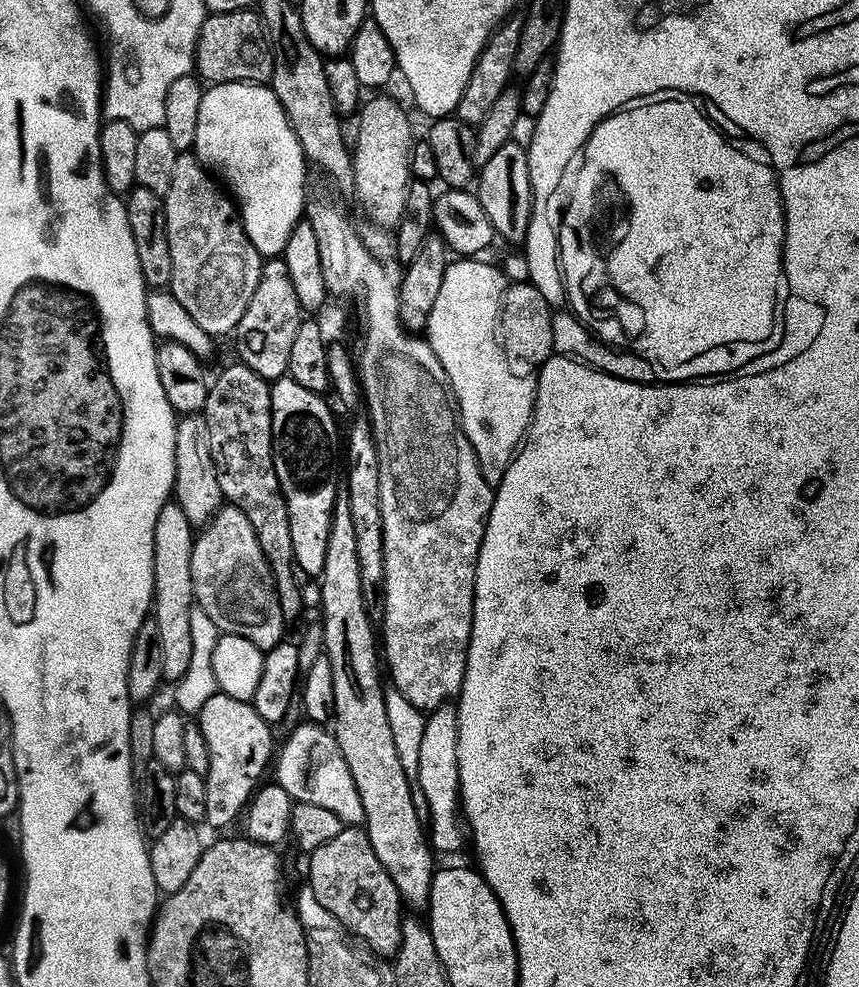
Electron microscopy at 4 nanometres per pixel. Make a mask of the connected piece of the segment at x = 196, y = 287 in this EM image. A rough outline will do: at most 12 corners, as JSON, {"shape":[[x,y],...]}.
{"shape":[[191,151],[162,203],[170,292],[235,333],[262,257]]}

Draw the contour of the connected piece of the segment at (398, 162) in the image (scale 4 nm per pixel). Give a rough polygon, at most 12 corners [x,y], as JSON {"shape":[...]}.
{"shape":[[388,96],[365,99],[351,145],[354,193],[395,229],[412,171],[412,124]]}

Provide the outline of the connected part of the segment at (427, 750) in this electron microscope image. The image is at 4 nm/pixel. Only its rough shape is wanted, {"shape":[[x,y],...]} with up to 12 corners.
{"shape":[[457,710],[425,717],[415,779],[437,853],[466,842]]}

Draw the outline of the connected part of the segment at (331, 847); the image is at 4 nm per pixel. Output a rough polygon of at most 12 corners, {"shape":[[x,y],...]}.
{"shape":[[346,826],[306,884],[369,953],[395,957],[402,901],[367,831]]}

